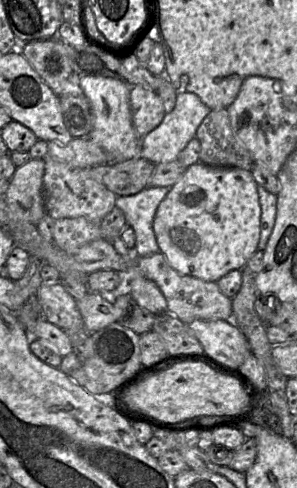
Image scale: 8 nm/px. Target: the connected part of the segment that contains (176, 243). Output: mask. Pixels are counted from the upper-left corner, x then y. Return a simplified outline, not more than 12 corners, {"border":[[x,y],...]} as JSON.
{"border":[[189,166],[153,230],[181,274],[217,282],[258,250],[250,169]]}

